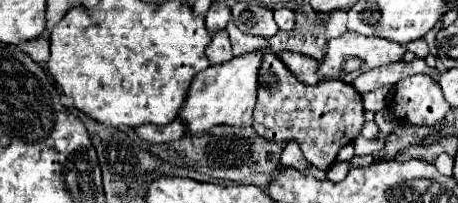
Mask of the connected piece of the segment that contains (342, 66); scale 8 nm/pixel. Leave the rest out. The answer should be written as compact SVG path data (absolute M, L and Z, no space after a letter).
M346 31L340 37L328 41L328 49L326 49L326 55L324 55L324 61L322 61L320 69L318 69L318 73L322 77L326 77L326 79L340 79L340 81L350 83L350 81L354 81L358 75L362 75L366 71L372 71L376 67L402 61L404 53L406 53L404 45L396 45L396 43L384 41L380 37L360 37L360 35L352 33L352 31Z

